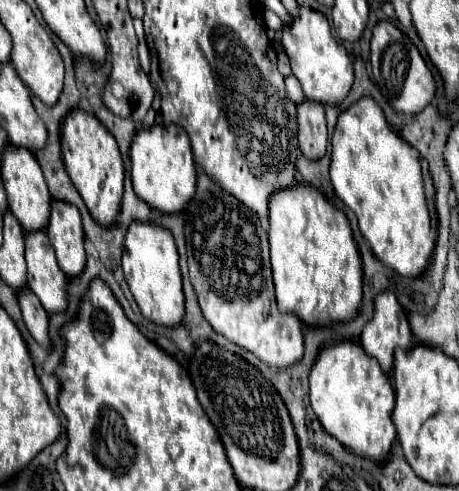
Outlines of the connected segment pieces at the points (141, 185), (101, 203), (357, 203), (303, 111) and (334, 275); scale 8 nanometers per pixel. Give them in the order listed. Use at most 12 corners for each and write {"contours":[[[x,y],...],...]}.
{"contours":[[[178,125],[140,129],[132,185],[152,209],[180,213],[196,163]],[[94,115],[62,125],[66,171],[92,219],[120,213],[124,163]],[[372,97],[340,113],[330,181],[374,255],[422,277],[420,155]],[[298,105],[298,141],[306,159],[326,153],[324,105]],[[304,183],[270,197],[276,303],[350,321],[362,261],[348,219]]]}

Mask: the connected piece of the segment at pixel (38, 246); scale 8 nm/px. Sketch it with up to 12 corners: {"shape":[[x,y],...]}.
{"shape":[[46,231],[26,233],[28,287],[48,313],[68,307],[68,277]]}

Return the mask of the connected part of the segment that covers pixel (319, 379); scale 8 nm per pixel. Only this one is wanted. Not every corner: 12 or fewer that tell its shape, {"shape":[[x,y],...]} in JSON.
{"shape":[[354,341],[322,349],[310,405],[354,455],[382,465],[394,389]]}

